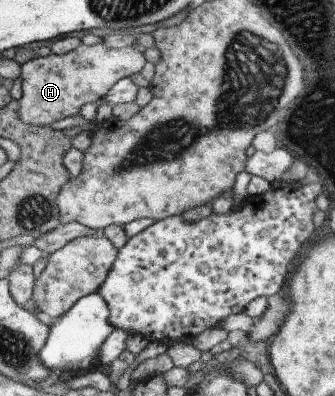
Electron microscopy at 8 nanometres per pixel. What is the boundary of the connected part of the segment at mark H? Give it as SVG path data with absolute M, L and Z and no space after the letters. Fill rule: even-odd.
M84 40L78 47L64 55L51 53L22 64L22 96L20 115L23 122L49 127L63 118L75 116L85 104L105 99L124 77L131 77L142 70L143 54L135 44L123 48L107 48L102 44L87 46Z

